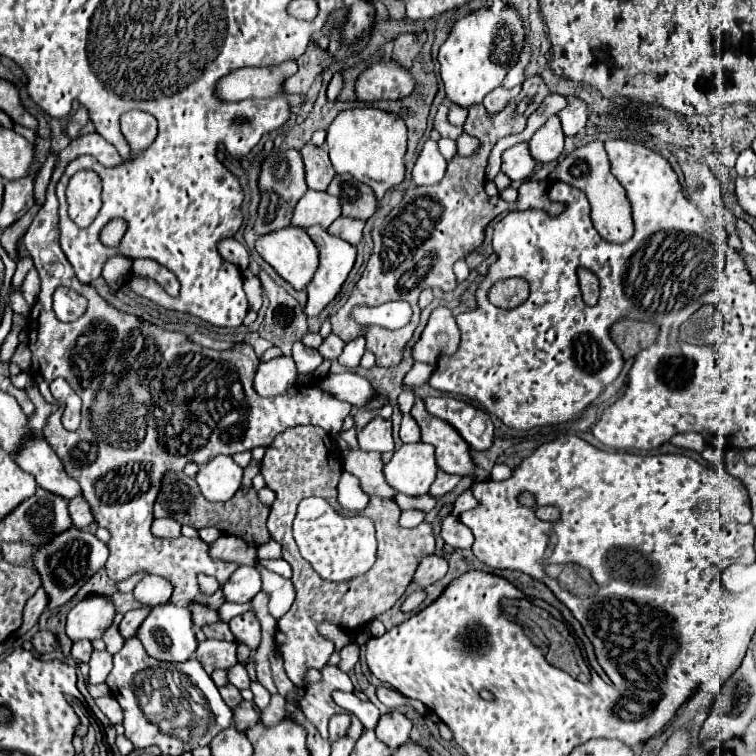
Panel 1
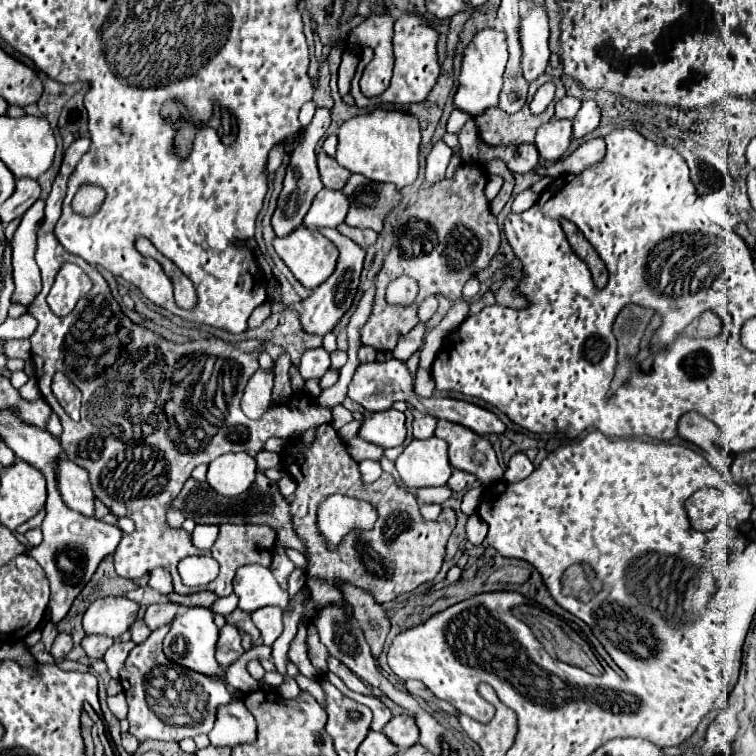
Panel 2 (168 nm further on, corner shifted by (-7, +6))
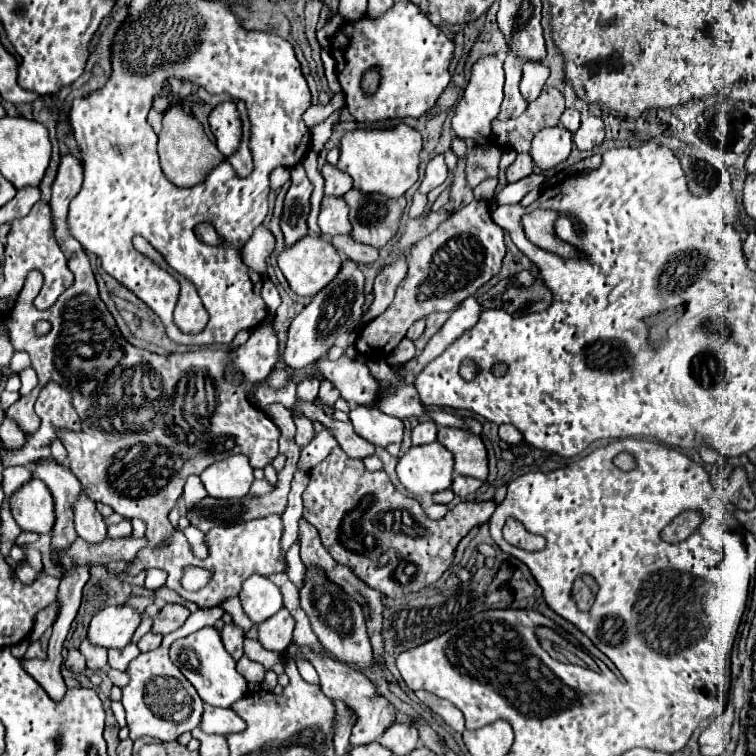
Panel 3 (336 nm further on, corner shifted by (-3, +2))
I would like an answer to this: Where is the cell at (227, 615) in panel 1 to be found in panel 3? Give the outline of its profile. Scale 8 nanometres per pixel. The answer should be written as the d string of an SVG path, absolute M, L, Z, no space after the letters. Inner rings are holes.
M218 606L216 608L200 608L186 620L184 628L178 628L176 632L166 634L160 648L140 654L136 660L132 660L132 664L128 666L130 684L122 688L122 694L124 694L122 704L126 708L126 720L128 720L132 740L136 740L140 736L152 736L162 742L172 742L180 734L192 732L200 724L204 702L200 700L200 696L196 694L192 684L188 684L188 680L182 676L180 668L176 668L176 664L170 662L168 650L174 640L186 638L192 632L202 630L204 626L214 626L214 622L218 618L222 618L222 614L224 614L224 610Z

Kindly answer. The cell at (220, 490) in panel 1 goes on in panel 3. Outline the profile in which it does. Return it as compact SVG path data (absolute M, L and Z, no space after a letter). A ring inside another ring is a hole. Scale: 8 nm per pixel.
M236 454L208 466L200 478L212 498L242 498L254 482L254 470L248 456Z

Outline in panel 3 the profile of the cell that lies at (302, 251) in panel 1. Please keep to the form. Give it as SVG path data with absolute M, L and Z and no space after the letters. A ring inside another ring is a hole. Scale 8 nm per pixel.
M308 234L302 240L298 240L294 246L290 246L288 250L284 250L278 256L278 266L284 274L284 278L288 280L292 292L296 292L298 296L316 296L328 282L332 282L336 278L336 274L342 268L344 258L338 254L338 250L324 238Z

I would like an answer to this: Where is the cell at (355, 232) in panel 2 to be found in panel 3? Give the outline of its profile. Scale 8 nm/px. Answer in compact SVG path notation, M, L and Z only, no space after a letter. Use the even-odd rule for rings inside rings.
M334 236L332 244L336 246L336 250L338 250L344 258L348 258L348 260L352 260L352 262L356 262L356 264L372 264L372 262L376 262L378 256L380 256L376 248L364 246L364 244L356 244L350 236Z

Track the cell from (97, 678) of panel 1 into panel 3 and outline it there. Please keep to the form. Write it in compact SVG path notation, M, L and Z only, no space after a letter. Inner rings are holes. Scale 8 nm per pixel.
M128 644L122 650L108 650L108 666L116 668L116 670L126 670L128 664L134 658L138 658L138 654L140 654L140 650L136 644Z

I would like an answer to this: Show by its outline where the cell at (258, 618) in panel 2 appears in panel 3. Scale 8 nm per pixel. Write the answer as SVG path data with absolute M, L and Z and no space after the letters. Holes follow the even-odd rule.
M280 608L272 618L258 624L258 640L266 650L284 652L292 642L294 618L286 608Z

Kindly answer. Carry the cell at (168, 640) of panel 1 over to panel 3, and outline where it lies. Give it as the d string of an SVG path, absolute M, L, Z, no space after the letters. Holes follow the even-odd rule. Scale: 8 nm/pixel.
M212 626L176 640L170 648L170 658L180 668L180 672L188 678L188 682L196 688L196 692L206 704L228 708L236 700L248 694L248 682L244 680L242 674L236 672L236 660L226 652L218 630ZM226 700L232 700L232 702L226 702Z

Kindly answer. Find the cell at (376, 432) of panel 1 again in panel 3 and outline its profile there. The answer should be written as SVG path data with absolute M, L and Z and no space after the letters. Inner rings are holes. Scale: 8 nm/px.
M352 406L348 418L356 434L374 446L388 446L392 442L402 442L404 432L402 420L386 416L374 406Z

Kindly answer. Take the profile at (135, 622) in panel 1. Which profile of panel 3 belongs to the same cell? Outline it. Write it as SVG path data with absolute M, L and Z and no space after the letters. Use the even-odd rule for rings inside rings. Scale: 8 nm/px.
M166 604L160 610L160 614L156 616L152 632L158 632L158 634L174 632L186 622L188 616L190 616L190 610L186 606L182 606L182 604Z

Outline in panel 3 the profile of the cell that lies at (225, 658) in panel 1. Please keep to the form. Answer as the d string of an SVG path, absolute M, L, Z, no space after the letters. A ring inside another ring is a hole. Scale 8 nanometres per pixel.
M226 624L222 630L220 630L220 636L222 636L222 642L226 646L226 650L236 658L240 660L244 656L244 630L238 628L236 624Z

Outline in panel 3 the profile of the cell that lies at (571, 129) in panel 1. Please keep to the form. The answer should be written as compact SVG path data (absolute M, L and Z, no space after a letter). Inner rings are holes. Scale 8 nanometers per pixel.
M586 116L580 124L580 132L574 134L574 144L578 150L592 150L604 142L604 124L596 116Z

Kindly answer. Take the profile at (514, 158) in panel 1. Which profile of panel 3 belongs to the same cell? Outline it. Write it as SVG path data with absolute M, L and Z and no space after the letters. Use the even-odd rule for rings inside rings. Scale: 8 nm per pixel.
M518 154L514 164L510 164L508 170L506 170L506 180L508 182L518 182L518 180L530 176L532 170L534 170L534 162L532 162L530 154Z

